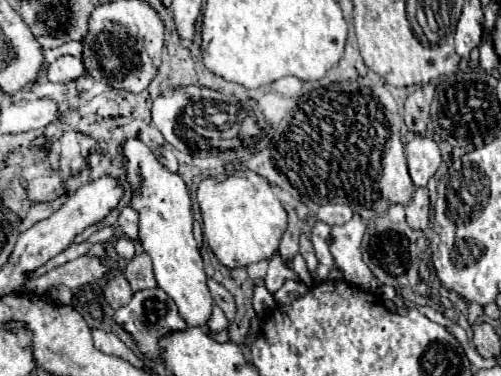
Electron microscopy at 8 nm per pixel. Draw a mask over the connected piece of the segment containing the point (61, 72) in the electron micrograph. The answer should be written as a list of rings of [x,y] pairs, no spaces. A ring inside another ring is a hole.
[[[59,57],[55,63],[49,65],[47,71],[47,79],[51,83],[69,83],[69,81],[77,81],[79,77],[87,75],[81,59],[77,57]]]

